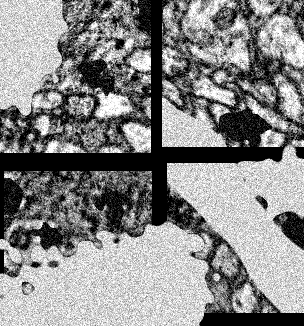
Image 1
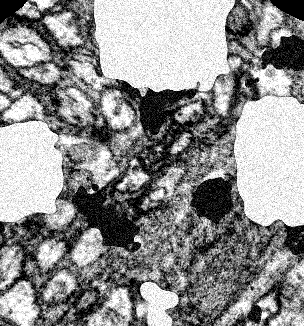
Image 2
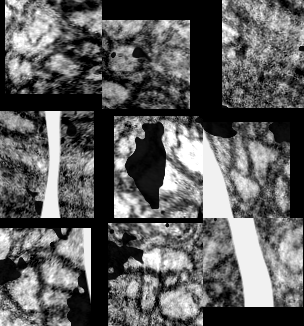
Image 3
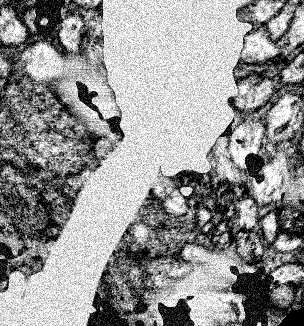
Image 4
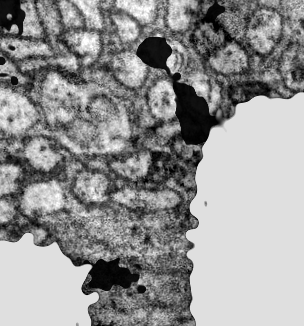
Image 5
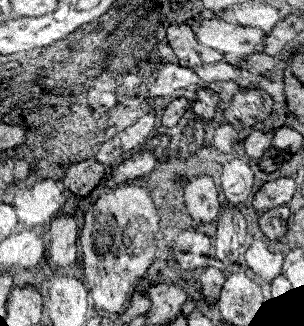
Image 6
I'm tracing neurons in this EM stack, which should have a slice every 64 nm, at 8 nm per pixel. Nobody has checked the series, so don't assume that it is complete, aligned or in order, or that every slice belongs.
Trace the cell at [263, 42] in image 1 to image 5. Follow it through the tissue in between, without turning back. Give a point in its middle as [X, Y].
[12, 113]

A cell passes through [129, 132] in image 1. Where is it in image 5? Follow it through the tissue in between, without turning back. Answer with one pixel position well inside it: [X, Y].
[4, 180]

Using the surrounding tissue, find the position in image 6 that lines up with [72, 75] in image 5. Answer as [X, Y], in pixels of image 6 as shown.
[136, 288]

